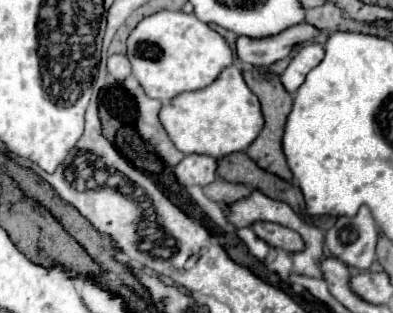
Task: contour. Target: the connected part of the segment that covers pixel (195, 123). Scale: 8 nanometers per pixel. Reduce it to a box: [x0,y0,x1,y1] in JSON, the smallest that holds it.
[160,64,264,158]

